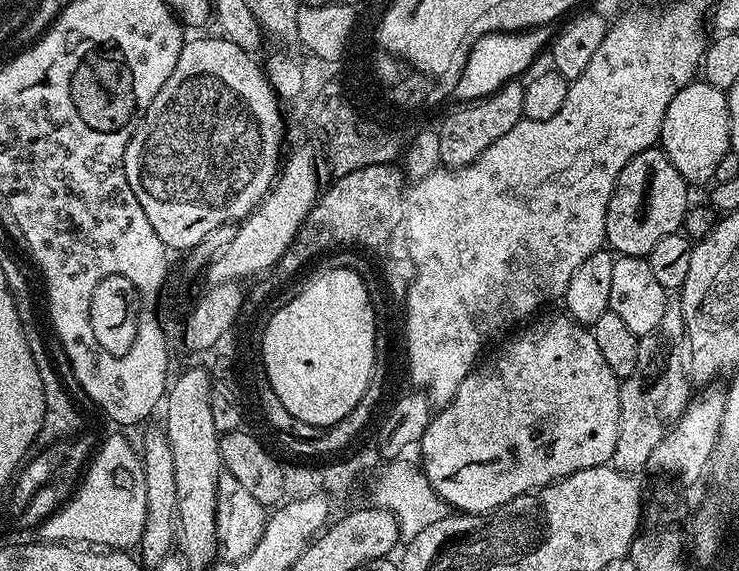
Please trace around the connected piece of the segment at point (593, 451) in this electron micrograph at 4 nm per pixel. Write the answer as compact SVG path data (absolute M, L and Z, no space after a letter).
M561 314L557 320L548 320L513 340L508 340L488 361L485 359L473 368L469 376L458 386L454 398L449 404L443 405L428 421L424 436L420 439L419 459L430 486L440 495L440 499L448 503L449 509L461 512L492 512L498 506L510 502L527 492L535 492L537 488L546 488L562 478L587 468L602 468L611 461L616 453L618 442L618 414L620 413L621 381L606 366L606 358L602 358L602 350L598 350L598 342L594 342L591 331L585 325L576 323L567 315Z

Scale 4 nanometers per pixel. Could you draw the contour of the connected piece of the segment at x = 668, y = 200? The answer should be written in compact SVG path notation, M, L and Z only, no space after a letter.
M653 146L634 154L630 162L618 174L618 182L606 210L604 238L607 247L621 256L647 257L654 245L666 234L674 234L684 227L684 215L688 213L690 186L674 170L674 162L659 146Z

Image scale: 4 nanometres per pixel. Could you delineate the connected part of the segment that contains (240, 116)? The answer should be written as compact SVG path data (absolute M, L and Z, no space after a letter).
M216 36L189 39L185 43L178 54L174 74L166 78L162 90L150 102L124 155L124 173L130 190L134 190L142 210L146 210L154 234L162 238L169 250L191 250L214 227L243 220L267 196L282 164L282 101L268 80L267 71L256 65L257 57L253 53Z

